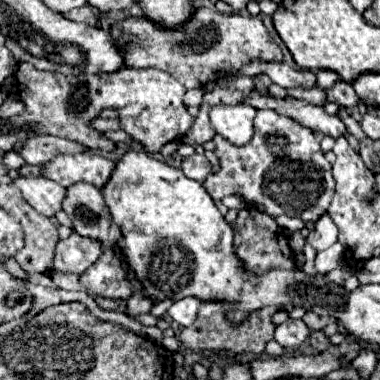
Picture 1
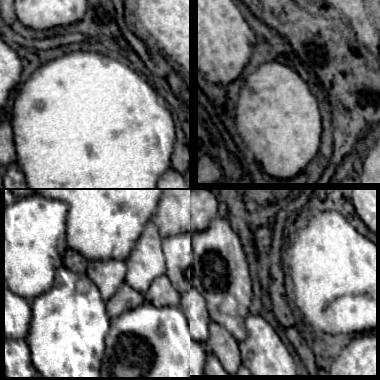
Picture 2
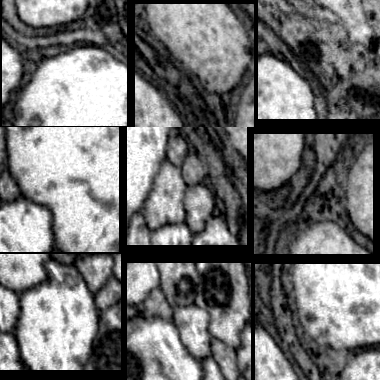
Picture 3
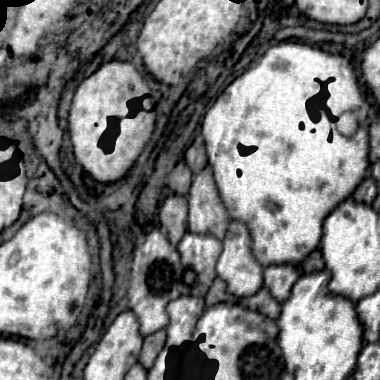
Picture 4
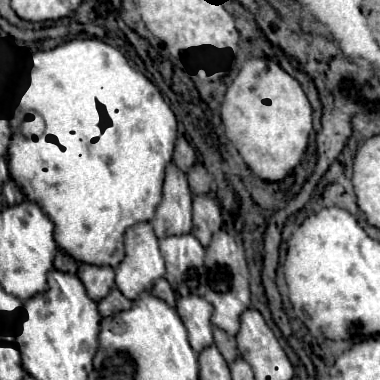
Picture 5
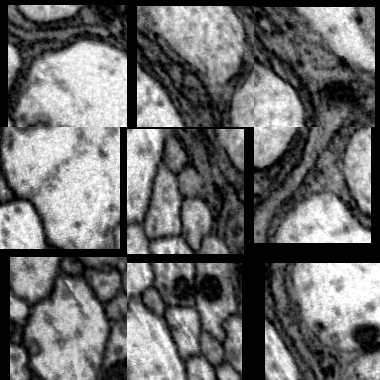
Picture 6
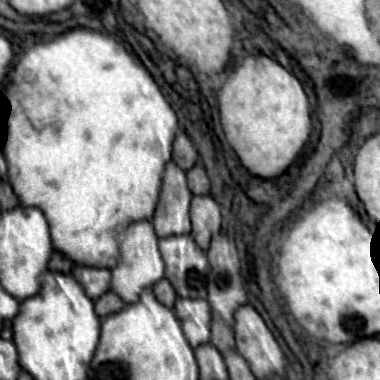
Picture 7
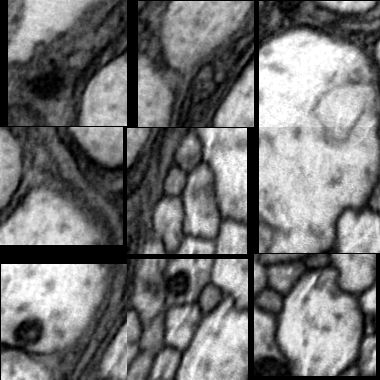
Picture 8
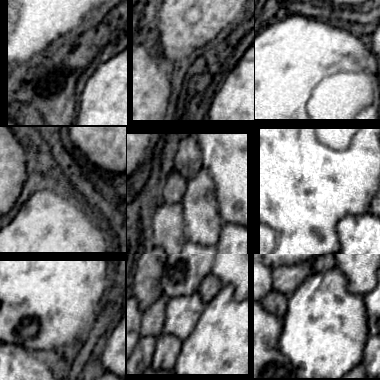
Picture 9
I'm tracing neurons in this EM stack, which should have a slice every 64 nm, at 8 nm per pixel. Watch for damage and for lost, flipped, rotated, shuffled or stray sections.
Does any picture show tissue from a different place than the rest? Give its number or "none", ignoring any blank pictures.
1

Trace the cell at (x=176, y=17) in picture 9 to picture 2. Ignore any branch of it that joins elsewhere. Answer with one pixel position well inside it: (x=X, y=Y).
(x=183, y=14)

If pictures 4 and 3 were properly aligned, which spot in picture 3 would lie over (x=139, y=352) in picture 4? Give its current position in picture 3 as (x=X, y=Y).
(x=237, y=361)

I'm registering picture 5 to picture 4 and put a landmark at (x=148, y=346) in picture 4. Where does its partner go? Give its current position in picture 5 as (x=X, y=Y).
(x=231, y=346)

